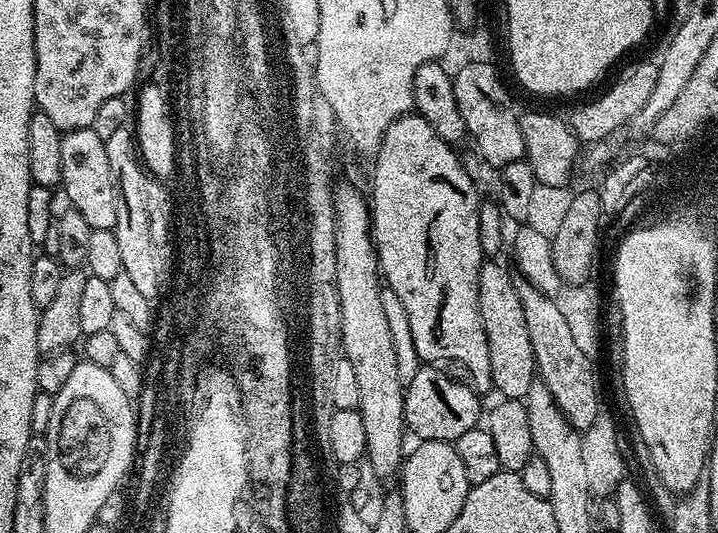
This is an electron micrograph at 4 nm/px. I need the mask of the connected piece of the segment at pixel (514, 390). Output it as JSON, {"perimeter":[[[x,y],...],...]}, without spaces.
{"perimeter":[[[485,259],[480,265],[478,274],[478,310],[482,314],[482,330],[486,330],[486,346],[490,350],[490,374],[493,389],[506,400],[523,401],[528,395],[530,386],[537,379],[536,359],[530,346],[530,333],[526,331],[526,318],[522,314],[522,302],[516,293],[517,283],[512,280],[508,268],[504,264],[496,264],[495,259]]]}

